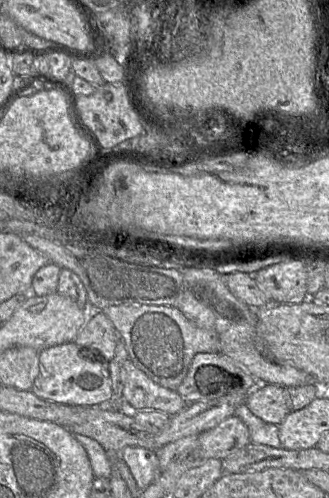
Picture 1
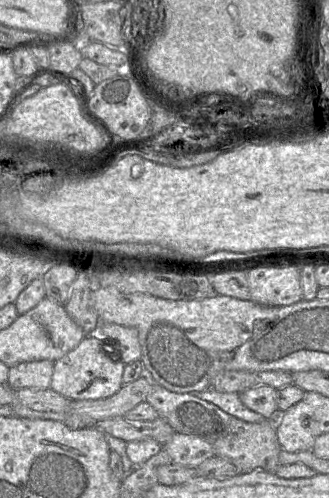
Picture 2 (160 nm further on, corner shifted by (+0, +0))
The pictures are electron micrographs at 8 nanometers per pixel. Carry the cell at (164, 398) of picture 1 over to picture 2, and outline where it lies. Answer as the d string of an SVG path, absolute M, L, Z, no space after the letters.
M155 382L151 383L145 402L149 403L175 432L196 435L209 442L215 456L232 462L240 473L254 470L274 472L279 466L278 457L282 448L277 439L275 419L248 423L194 394L174 393Z

